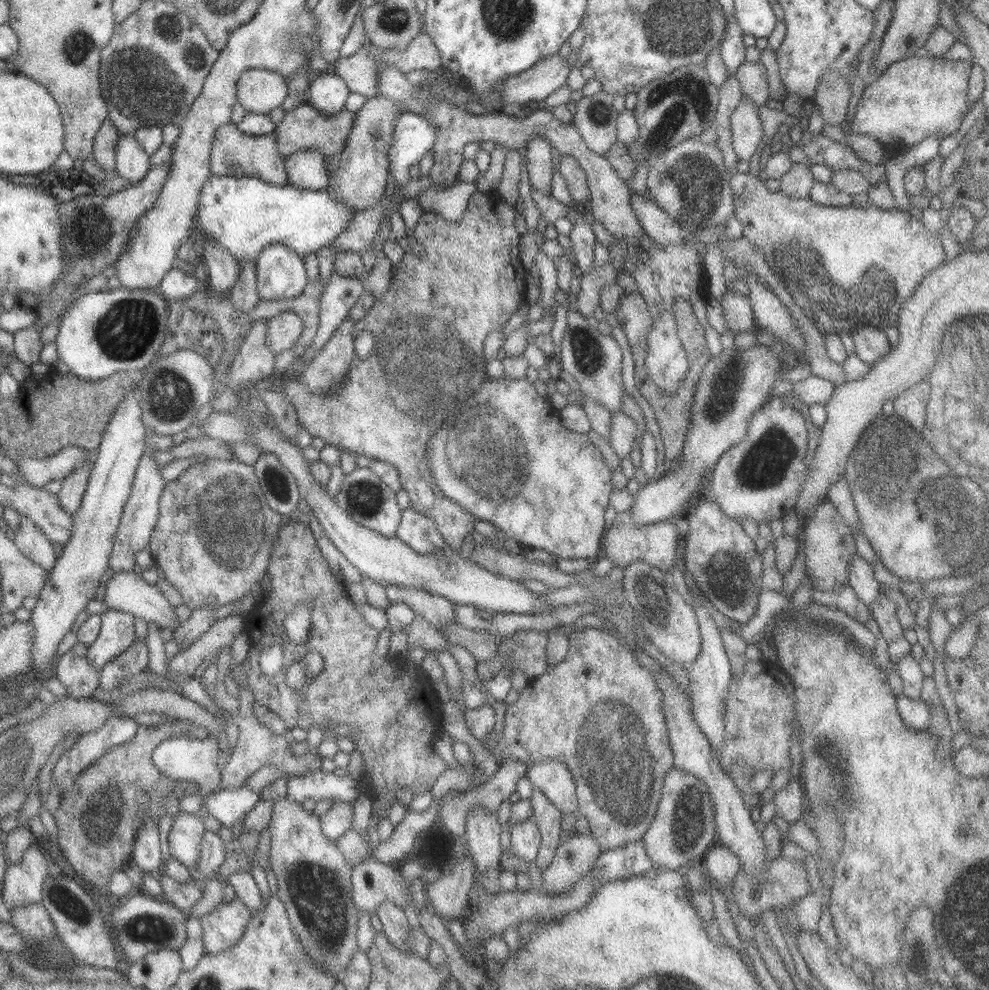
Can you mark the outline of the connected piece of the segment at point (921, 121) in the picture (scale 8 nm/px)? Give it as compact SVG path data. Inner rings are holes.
M918 54L889 65L864 87L855 104L847 129L868 136L884 147L901 143L910 147L929 138L945 138L955 133L967 112L966 92L970 73L969 61L927 59Z

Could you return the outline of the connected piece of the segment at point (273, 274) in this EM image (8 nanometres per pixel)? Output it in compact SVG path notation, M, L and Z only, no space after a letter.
M270 244L255 260L259 300L291 300L307 283L303 259L282 244Z

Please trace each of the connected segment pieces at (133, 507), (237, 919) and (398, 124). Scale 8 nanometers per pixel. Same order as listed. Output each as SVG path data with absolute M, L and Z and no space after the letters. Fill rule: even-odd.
M146 447L141 459L138 461L129 496L127 496L120 515L117 532L113 536L111 555L108 556L108 567L113 572L133 571L135 553L148 547L149 537L151 537L151 531L153 531L153 525L155 525L158 516L158 499L163 486L165 486L161 475L159 475L161 465L157 465L157 462L153 459L153 451L156 451L156 449Z
M237 898L222 902L199 918L202 926L201 944L205 954L219 954L236 944L243 935L250 910Z
M405 112L397 116L387 147L387 172L393 178L394 190L402 190L410 180L409 167L423 158L431 150L435 139L435 129L429 120L413 113Z

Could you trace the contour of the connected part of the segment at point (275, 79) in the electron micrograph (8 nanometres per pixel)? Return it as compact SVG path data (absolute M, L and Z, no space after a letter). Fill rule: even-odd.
M245 70L235 83L235 102L246 113L266 115L279 107L287 94L286 80L267 70Z

